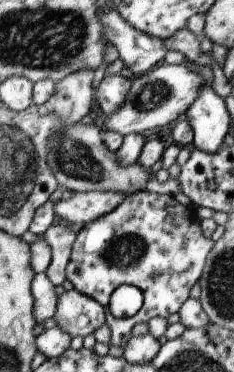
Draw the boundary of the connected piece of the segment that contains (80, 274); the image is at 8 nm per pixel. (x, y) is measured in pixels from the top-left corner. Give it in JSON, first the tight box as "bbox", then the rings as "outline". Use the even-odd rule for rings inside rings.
{"bbox":[65,191,213,346],"outline":[[[136,191],[106,214],[98,216],[76,229],[69,259],[65,268],[65,279],[79,293],[93,298],[105,310],[105,324],[110,330],[108,346],[121,346],[130,338],[130,329],[138,322],[148,322],[151,318],[168,318],[176,314],[188,298],[188,292],[197,282],[204,266],[206,255],[213,245],[201,231],[199,219],[191,205],[180,205],[172,195],[158,195],[148,191]],[[120,285],[134,285],[143,294],[143,303],[134,317],[114,318],[109,311],[109,296]]]}

